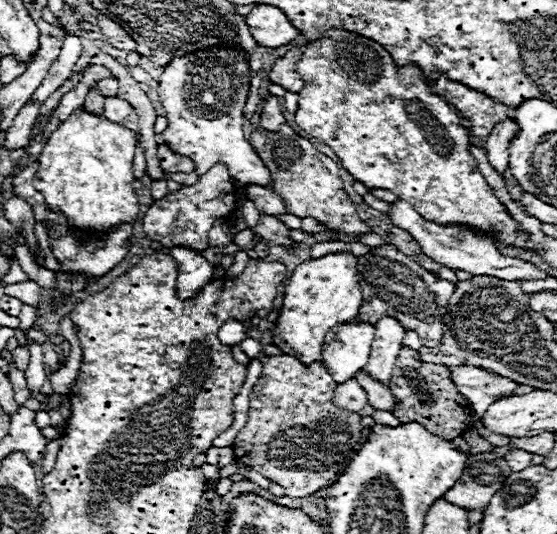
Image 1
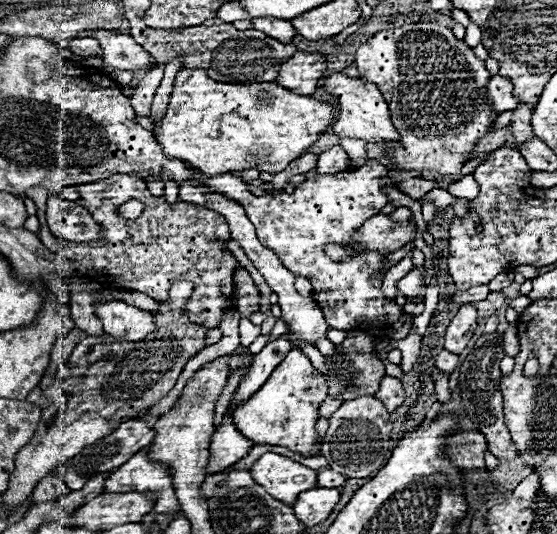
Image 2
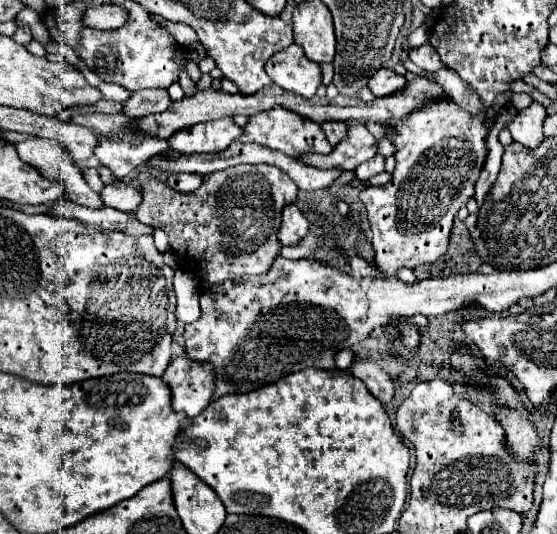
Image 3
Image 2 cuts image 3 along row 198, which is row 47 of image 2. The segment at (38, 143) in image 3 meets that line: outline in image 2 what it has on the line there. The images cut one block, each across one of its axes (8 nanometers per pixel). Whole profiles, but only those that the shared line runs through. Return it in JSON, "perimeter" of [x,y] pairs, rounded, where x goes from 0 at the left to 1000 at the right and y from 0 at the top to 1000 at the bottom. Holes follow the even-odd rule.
{"perimeter":[[[136,71],[126,79],[126,94],[144,105],[180,105],[183,109],[183,90],[176,86],[176,75],[169,71]]]}

